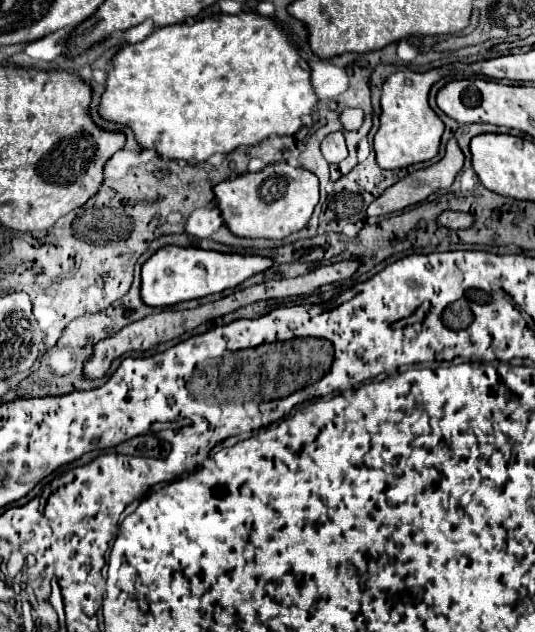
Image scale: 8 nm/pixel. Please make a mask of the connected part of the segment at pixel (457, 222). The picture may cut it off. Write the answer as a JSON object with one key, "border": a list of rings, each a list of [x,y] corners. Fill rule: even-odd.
{"border":[[[443,212],[439,216],[439,224],[453,228],[453,230],[467,228],[467,226],[471,226],[471,222],[473,222],[473,218],[469,214],[461,214],[461,212]]]}

